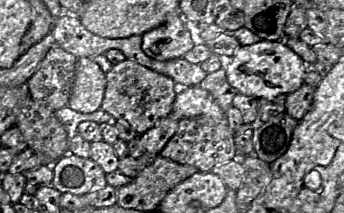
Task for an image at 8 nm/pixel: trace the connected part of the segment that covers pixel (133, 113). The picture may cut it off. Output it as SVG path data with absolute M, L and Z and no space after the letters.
M126 59L113 65L106 73L106 88L101 109L115 120L126 121L138 135L142 135L172 112L178 89L179 86L170 77Z

